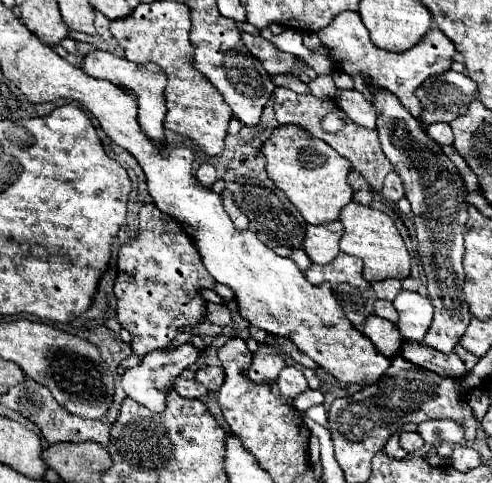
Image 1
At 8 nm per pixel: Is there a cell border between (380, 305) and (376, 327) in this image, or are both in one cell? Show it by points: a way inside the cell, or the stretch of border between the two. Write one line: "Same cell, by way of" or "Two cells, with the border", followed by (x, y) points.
Two cells, with the border (375, 315), (380, 316), (385, 320), (389, 320), (389, 322), (393, 322), (393, 324), (397, 325)

